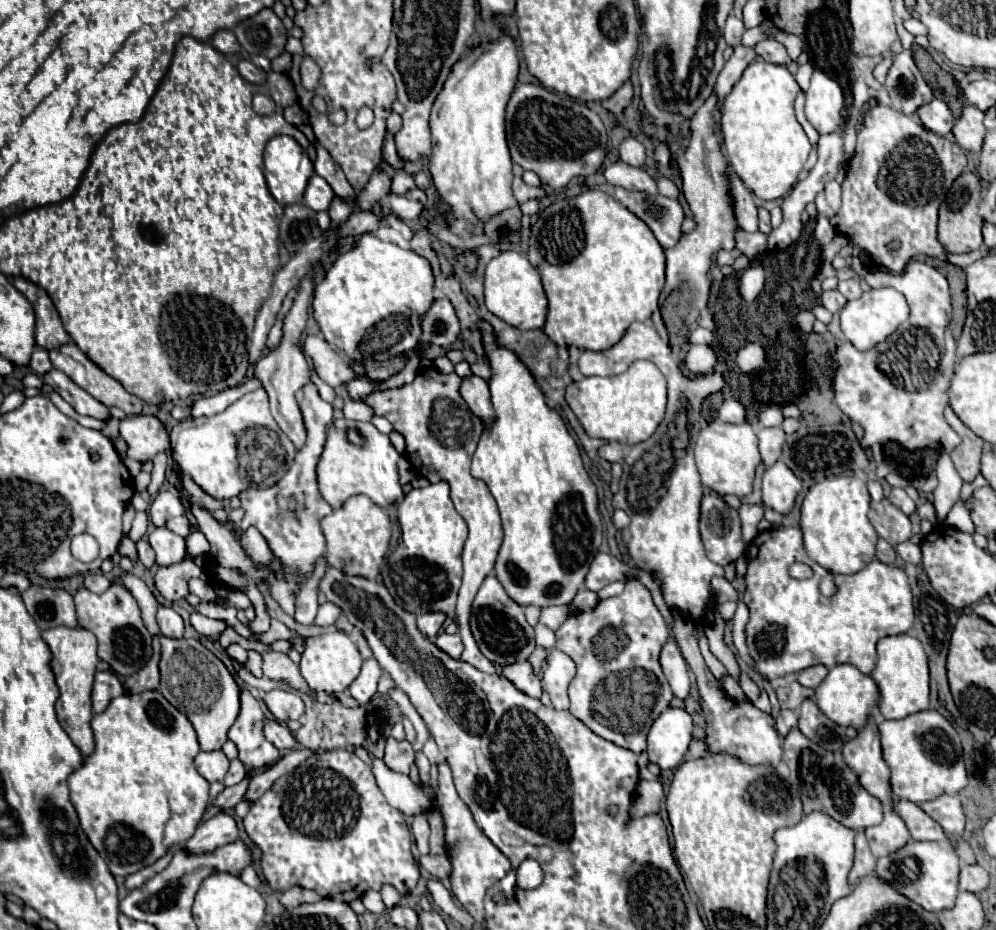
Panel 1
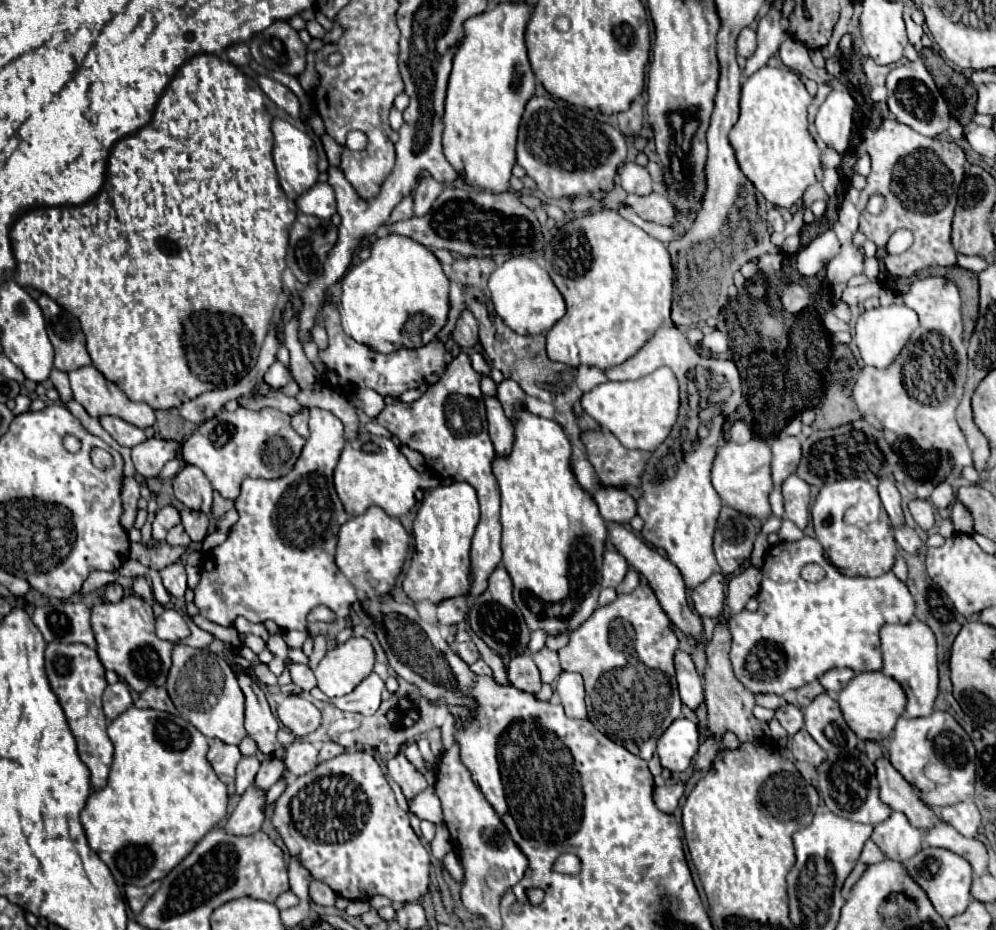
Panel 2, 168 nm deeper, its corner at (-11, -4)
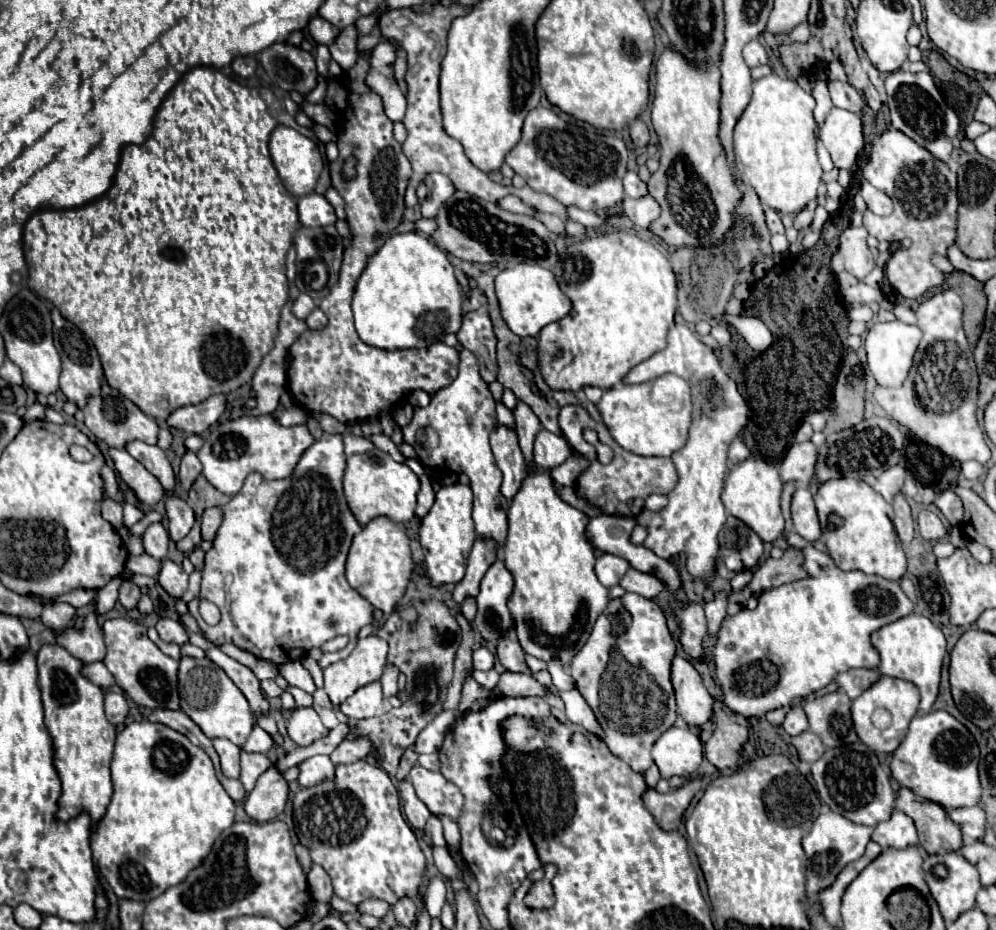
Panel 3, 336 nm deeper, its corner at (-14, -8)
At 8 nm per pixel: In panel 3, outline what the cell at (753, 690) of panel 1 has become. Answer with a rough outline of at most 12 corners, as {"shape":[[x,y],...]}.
{"shape":[[793,704],[785,716],[783,728],[797,736],[809,728],[807,716],[799,704]]}

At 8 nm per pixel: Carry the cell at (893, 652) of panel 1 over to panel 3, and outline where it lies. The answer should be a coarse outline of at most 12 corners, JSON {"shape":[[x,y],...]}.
{"shape":[[911,612],[871,634],[879,670],[913,682],[929,712],[943,632]]}

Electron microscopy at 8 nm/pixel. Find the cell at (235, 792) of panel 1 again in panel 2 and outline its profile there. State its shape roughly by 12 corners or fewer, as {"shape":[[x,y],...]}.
{"shape":[[278,756],[262,762],[254,784],[268,790],[282,778],[284,762]]}

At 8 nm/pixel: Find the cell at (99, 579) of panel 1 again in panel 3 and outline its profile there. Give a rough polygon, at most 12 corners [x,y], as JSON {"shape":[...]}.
{"shape":[[123,582],[119,602],[125,610],[133,610],[141,598],[141,588]]}

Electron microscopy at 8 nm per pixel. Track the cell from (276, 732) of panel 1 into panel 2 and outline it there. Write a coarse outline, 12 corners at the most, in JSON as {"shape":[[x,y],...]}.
{"shape":[[296,740],[286,748],[284,764],[294,776],[316,766],[314,744]]}

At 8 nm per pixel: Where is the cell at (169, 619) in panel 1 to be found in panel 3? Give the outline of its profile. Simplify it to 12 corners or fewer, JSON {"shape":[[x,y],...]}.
{"shape":[[159,618],[157,628],[163,642],[179,646],[187,642],[183,624],[175,618]]}

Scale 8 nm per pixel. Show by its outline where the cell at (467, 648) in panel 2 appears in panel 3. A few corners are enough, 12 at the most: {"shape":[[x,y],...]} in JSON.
{"shape":[[485,646],[473,652],[475,670],[489,672],[493,654]]}

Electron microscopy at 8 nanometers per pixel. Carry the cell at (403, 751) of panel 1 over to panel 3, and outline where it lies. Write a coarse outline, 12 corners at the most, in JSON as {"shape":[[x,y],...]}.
{"shape":[[403,780],[399,798],[407,822],[423,830],[431,812],[417,798],[409,780]]}

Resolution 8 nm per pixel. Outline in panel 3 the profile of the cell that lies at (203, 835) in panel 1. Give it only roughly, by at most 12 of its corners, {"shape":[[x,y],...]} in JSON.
{"shape":[[275,766],[263,772],[245,798],[257,822],[275,820],[289,784]]}

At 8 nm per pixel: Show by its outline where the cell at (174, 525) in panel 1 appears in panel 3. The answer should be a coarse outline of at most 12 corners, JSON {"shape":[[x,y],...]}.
{"shape":[[207,508],[201,516],[201,538],[213,540],[223,522],[223,508]]}

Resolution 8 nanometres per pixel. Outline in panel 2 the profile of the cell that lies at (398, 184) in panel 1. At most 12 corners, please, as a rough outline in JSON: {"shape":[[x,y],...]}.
{"shape":[[406,196],[386,224],[412,216],[412,196]]}

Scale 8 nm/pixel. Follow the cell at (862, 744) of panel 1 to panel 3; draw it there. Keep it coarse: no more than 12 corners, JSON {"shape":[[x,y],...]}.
{"shape":[[909,788],[897,806],[909,814],[927,854],[957,852],[961,828],[935,802],[915,802]]}

